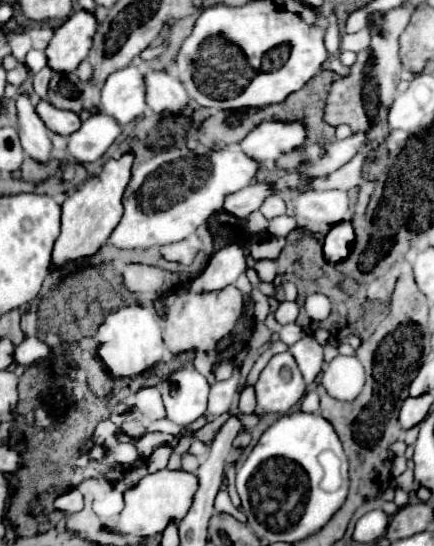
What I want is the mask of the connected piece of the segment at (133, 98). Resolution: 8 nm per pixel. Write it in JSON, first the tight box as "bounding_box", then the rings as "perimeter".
{"bounding_box":[101,66,145,124],"perimeter":[[[127,66],[113,72],[101,92],[101,110],[111,114],[119,124],[129,124],[145,112],[143,72],[137,66]]]}

